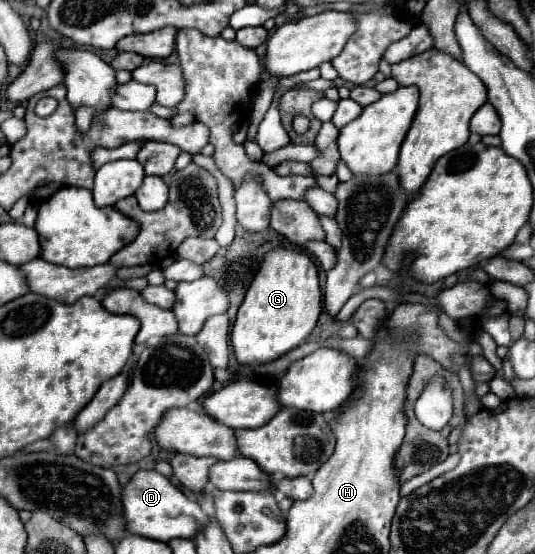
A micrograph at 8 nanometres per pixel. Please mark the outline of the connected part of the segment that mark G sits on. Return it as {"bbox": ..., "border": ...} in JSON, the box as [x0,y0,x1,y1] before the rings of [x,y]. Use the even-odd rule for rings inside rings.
{"bbox":[232,247,322,365],"border":[[[276,247],[268,251],[238,309],[232,329],[234,357],[242,365],[268,363],[282,357],[306,341],[318,321],[320,311],[322,293],[318,285],[318,267],[314,261],[296,249]]]}

